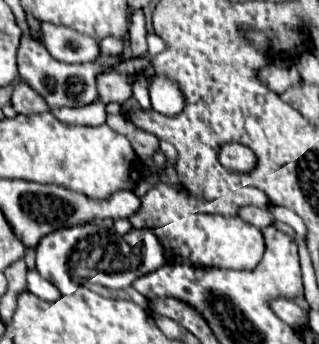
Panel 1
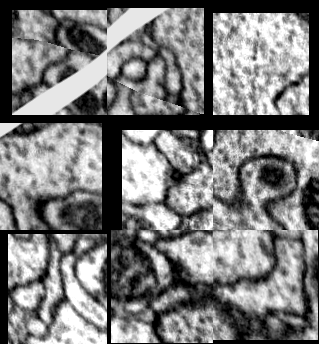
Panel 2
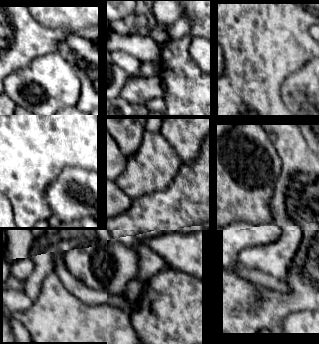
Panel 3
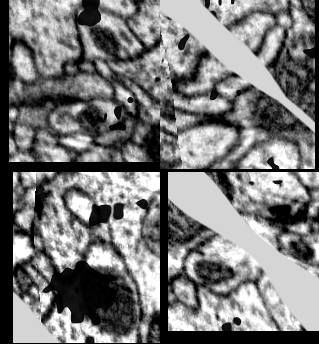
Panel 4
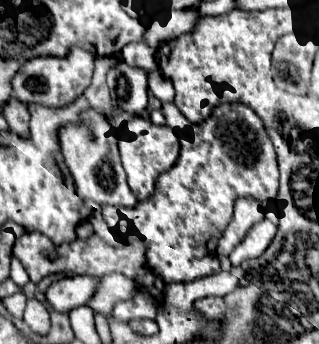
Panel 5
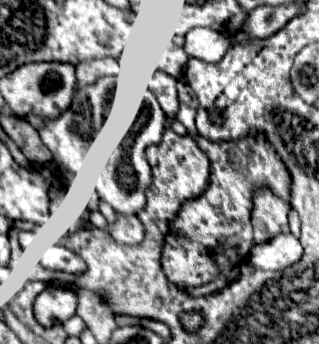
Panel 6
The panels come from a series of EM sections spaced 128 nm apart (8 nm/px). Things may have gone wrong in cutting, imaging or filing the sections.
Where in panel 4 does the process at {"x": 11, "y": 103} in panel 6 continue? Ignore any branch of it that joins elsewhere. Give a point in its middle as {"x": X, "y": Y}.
{"x": 225, "y": 261}

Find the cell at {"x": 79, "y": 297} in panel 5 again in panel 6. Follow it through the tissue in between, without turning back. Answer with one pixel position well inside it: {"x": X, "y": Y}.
{"x": 53, "y": 308}

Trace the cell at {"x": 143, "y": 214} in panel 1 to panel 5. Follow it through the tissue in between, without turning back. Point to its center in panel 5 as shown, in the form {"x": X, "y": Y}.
{"x": 229, "y": 156}

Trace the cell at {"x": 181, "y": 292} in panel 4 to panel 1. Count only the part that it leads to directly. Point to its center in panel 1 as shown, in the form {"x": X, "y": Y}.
{"x": 26, "y": 102}

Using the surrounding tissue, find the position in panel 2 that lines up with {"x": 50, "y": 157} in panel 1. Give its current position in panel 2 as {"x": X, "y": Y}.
{"x": 72, "y": 167}

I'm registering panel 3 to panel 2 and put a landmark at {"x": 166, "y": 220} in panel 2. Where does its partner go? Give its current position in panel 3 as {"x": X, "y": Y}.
{"x": 119, "y": 198}

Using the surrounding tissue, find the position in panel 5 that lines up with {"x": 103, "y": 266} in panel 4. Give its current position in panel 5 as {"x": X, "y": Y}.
{"x": 237, "y": 111}

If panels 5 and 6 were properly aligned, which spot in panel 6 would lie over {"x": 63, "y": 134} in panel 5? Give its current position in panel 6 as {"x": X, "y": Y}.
{"x": 60, "y": 134}

